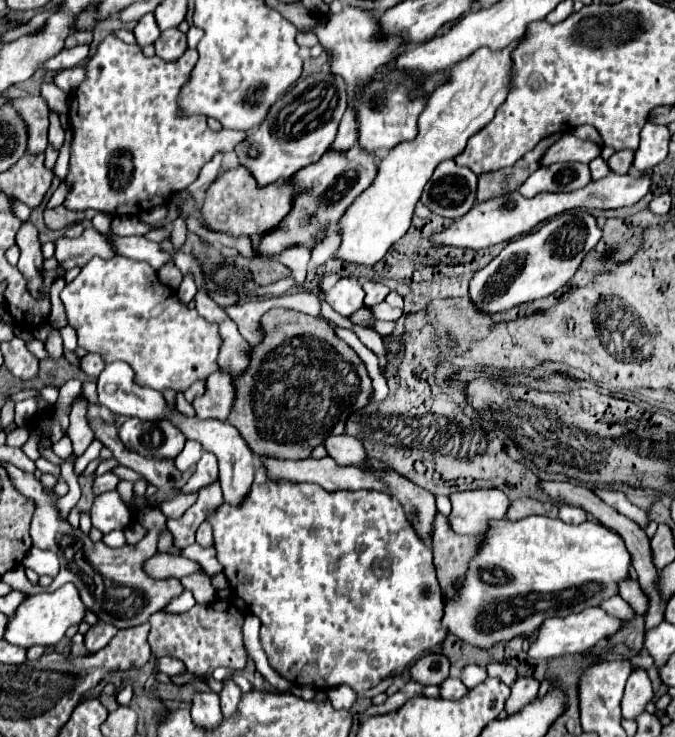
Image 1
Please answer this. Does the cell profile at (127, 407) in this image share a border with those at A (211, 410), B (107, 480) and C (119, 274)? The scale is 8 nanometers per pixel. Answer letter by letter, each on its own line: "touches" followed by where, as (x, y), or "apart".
A: apart
B: apart
C: touches (134, 375)

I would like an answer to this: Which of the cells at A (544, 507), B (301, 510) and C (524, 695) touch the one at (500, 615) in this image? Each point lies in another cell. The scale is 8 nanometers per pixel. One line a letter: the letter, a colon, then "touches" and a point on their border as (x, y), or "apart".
A: touches (531, 515)
B: touches (442, 617)
C: apart

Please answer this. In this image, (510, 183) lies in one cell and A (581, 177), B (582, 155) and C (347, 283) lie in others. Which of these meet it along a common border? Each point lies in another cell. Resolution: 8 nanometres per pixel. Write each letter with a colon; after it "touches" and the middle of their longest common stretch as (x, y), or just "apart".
A: touches (528, 176)
B: touches (547, 149)
C: apart

